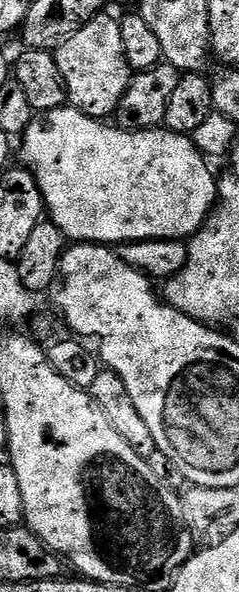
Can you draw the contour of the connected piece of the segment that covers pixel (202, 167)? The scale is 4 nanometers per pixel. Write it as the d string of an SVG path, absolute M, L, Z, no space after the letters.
M68 104L38 113L33 123L27 127L21 142L21 154L24 165L35 176L45 201L48 221L55 223L66 236L70 243L96 242L98 244L124 244L127 242L142 242L143 240L167 240L175 238L188 240L197 233L213 210L213 203L217 201L217 178L210 163L204 154L200 154L192 137L187 134L177 134L173 130L158 128L156 130L122 130L116 124L106 124L102 119L92 118L79 112Z

